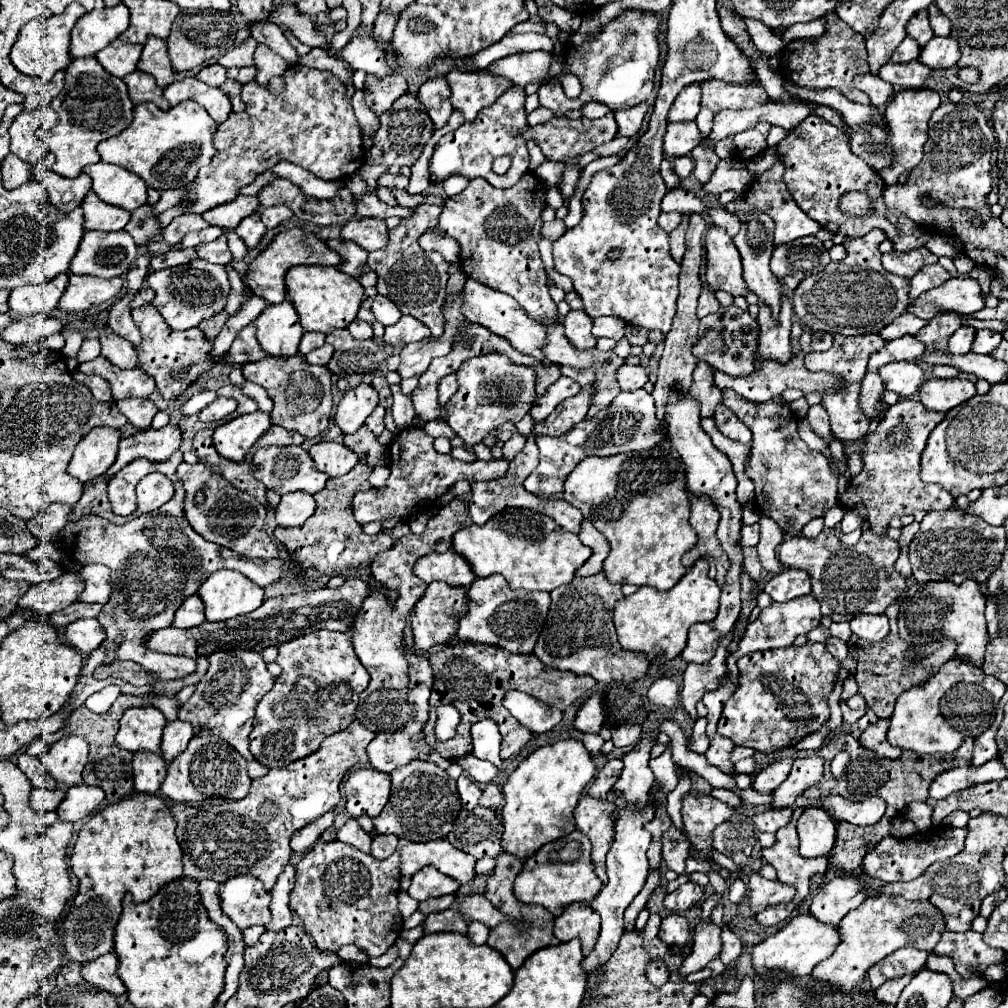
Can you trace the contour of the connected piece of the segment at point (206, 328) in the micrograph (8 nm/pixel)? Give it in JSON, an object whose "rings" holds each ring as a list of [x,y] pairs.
{"rings":[[[222,310],[222,312],[218,312],[216,316],[212,316],[210,320],[204,320],[204,322],[200,324],[200,330],[202,330],[204,334],[208,334],[208,340],[214,340],[214,338],[218,336],[218,330],[224,326],[224,320],[228,320],[228,314]]]}

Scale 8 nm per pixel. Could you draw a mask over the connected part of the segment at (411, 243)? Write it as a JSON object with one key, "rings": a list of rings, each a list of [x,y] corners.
{"rings":[[[416,206],[410,218],[400,220],[400,224],[392,228],[388,246],[384,250],[368,254],[368,266],[378,274],[378,294],[388,296],[402,314],[410,314],[424,322],[432,330],[434,338],[438,338],[444,332],[442,304],[446,298],[448,262],[438,252],[424,252],[418,244],[418,236],[438,224],[440,212],[442,206]]]}

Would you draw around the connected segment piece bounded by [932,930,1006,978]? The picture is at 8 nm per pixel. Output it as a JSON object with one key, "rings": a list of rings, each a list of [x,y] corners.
{"rings":[[[946,930],[936,948],[932,950],[932,954],[952,958],[958,974],[964,978],[982,976],[990,964],[1000,964],[1002,960],[1006,960],[1002,950],[990,948],[982,940],[982,934],[976,934],[972,930],[968,930],[966,934]]]}

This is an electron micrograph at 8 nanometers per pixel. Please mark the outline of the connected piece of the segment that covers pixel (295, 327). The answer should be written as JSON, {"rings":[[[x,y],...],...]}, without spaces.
{"rings":[[[284,300],[280,304],[268,304],[264,312],[254,320],[254,326],[258,328],[256,338],[260,346],[270,354],[270,356],[294,356],[298,354],[298,344],[302,338],[302,326],[296,316],[296,310],[290,300]]]}

